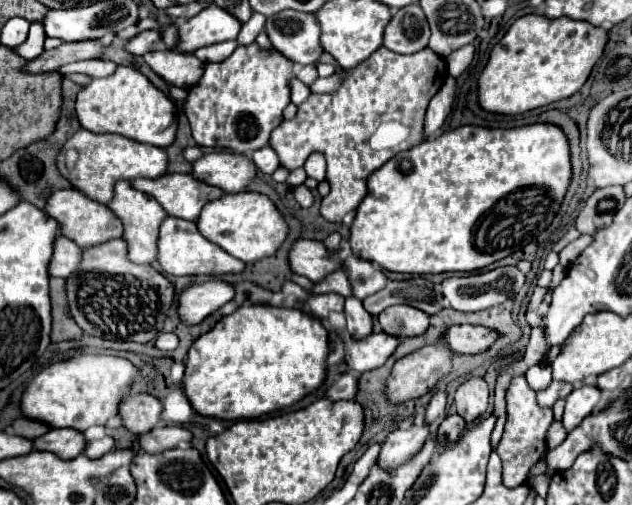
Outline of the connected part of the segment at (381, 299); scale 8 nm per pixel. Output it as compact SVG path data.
M412 277L408 281L390 281L384 289L366 297L362 303L372 317L378 317L386 307L400 303L416 307L428 315L434 315L444 307L442 287L426 281L424 277Z

